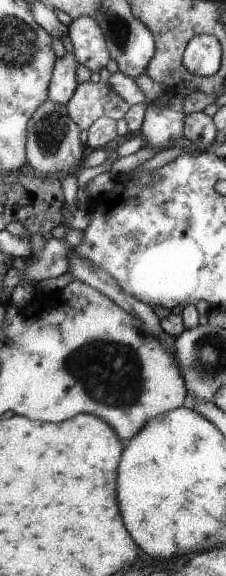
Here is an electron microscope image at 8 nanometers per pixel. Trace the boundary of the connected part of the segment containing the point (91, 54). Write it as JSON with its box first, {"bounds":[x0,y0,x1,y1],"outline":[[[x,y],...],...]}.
{"bounds":[68,18,112,72],"outline":[[[75,18],[68,27],[77,62],[91,72],[100,72],[112,55],[106,45],[105,32],[95,18]]]}

